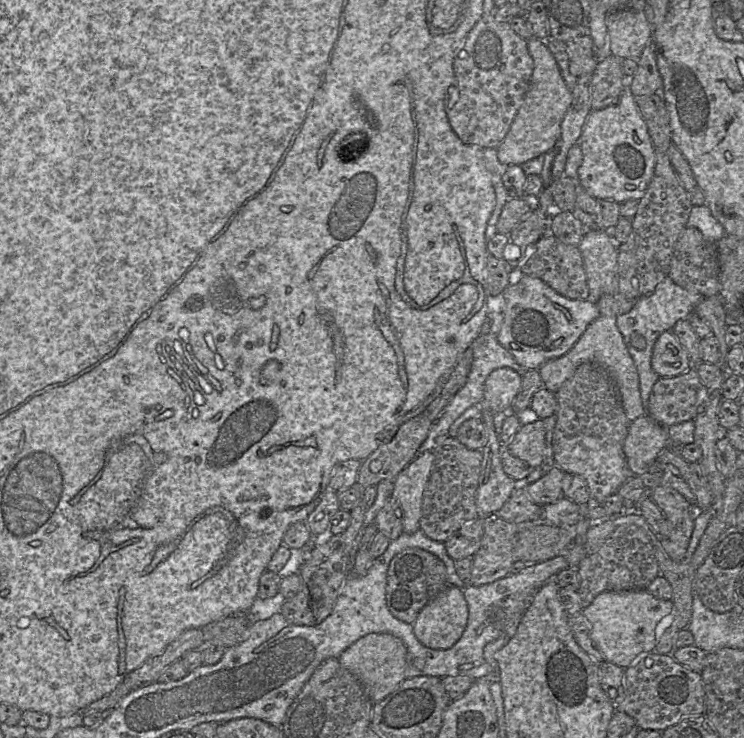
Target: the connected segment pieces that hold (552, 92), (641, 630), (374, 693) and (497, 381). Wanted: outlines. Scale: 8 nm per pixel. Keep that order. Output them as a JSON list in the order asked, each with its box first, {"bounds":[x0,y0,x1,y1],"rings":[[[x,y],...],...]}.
[{"bounds":[496,38,572,166],"rings":[[[532,38],[527,41],[527,48],[533,60],[533,72],[530,78],[528,90],[516,117],[511,124],[509,132],[501,145],[496,149],[498,160],[505,166],[520,166],[523,163],[544,155],[552,150],[559,140],[561,123],[572,100],[572,92],[567,88],[559,66],[544,40]]]},{"bounds":[581,589,673,669],"rings":[[[646,589],[602,592],[581,611],[589,623],[589,635],[593,647],[605,662],[615,664],[622,669],[637,664],[654,651],[655,627],[663,617],[671,613],[673,613],[671,600],[657,599]]]},{"bounds":[338,633,406,703],"rings":[[[372,633],[360,638],[343,651],[338,660],[359,680],[373,703],[386,698],[406,679],[406,646],[389,633]]]},{"bounds":[478,368,522,413],"rings":[[[511,368],[492,371],[485,381],[484,395],[478,404],[483,413],[510,412],[521,388],[522,376]]]}]

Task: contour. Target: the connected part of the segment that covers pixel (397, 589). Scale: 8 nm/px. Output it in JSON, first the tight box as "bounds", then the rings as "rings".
{"bounds":[386,547,447,624],"rings":[[[417,547],[406,548],[396,554],[388,567],[386,604],[397,619],[413,624],[420,611],[447,585],[446,568],[434,554]]]}

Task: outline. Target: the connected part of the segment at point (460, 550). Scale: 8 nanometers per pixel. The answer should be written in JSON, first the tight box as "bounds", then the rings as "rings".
{"bounds":[445,517,483,561],"rings":[[[478,517],[461,527],[445,542],[447,554],[454,561],[472,558],[480,546],[483,536],[483,518]]]}

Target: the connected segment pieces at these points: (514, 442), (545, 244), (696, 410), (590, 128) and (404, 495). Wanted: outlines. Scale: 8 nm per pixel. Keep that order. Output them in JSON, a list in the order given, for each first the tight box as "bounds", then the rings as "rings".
[{"bounds":[507,418,545,469],"rings":[[[530,418],[529,423],[522,424],[507,446],[508,451],[515,457],[525,461],[532,469],[543,465],[545,452],[545,427],[543,420]]]},{"bounds":[517,234,589,300],"rings":[[[552,234],[542,237],[517,267],[524,275],[541,279],[560,295],[571,300],[588,300],[589,289],[584,262],[577,246],[568,245]]]},{"bounds":[646,368,708,425],"rings":[[[695,368],[681,375],[658,378],[652,388],[646,414],[659,424],[672,425],[694,420],[708,401],[708,389]]]},{"bounds":[576,81,655,204],"rings":[[[628,81],[616,104],[590,111],[578,144],[583,159],[576,181],[589,195],[618,204],[628,200],[639,201],[644,196],[654,174],[655,150]]]},{"bounds":[391,450,434,534],"rings":[[[431,450],[419,454],[395,478],[391,497],[394,497],[402,510],[403,533],[412,534],[419,529],[422,498],[425,486],[430,477],[434,454]]]}]

